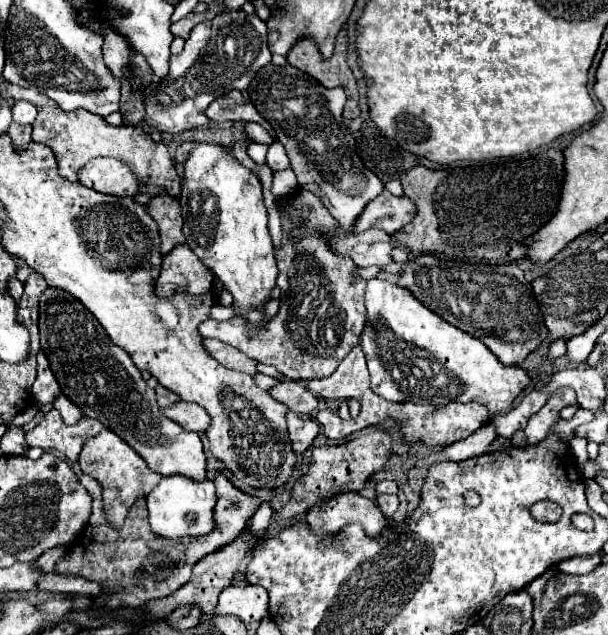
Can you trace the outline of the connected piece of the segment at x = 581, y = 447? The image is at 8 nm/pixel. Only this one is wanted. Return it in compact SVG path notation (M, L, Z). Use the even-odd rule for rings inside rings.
M573 437L569 443L571 443L571 451L573 451L573 455L577 457L579 463L583 463L583 461L589 459L589 455L587 455L587 441L585 439Z

